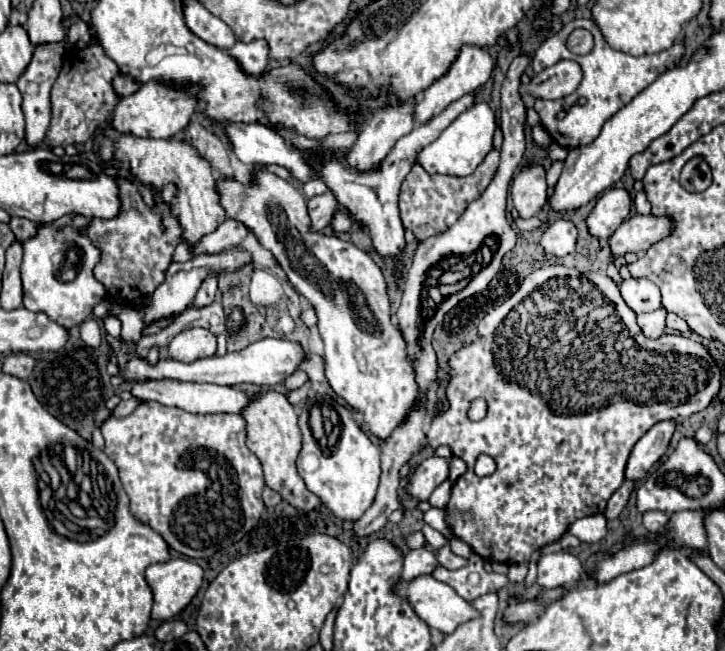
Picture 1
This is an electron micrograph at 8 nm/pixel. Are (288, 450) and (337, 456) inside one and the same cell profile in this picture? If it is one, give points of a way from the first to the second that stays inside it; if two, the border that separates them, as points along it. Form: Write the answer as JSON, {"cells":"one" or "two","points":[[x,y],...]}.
{"cells":"two","points":[[298,411],[298,425],[303,435],[303,441],[296,461],[296,467],[300,477],[304,479],[306,487],[321,499],[321,504]]}

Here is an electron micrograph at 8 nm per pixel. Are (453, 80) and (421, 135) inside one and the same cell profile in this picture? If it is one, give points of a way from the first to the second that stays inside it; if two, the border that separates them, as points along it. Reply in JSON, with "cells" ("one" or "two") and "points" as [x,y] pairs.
{"cells":"two","points":[[415,122],[426,124],[444,111],[450,103],[457,101],[466,93],[472,94]]}

